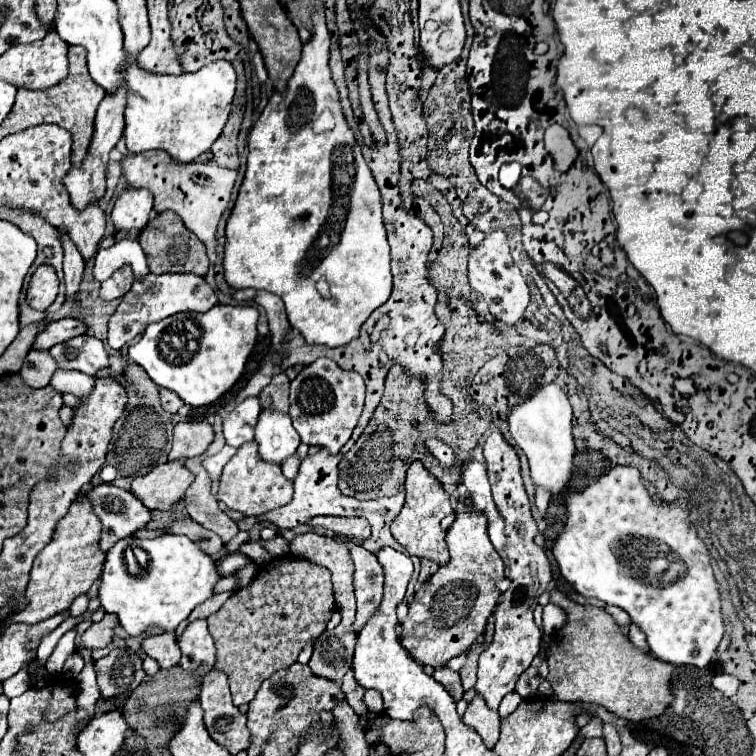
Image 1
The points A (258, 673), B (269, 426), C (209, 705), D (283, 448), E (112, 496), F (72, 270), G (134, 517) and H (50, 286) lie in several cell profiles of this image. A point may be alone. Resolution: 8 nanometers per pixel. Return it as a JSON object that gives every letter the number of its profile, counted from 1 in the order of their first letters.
{"A":1,"B":2,"C":3,"D":2,"E":4,"F":5,"G":4,"H":6}

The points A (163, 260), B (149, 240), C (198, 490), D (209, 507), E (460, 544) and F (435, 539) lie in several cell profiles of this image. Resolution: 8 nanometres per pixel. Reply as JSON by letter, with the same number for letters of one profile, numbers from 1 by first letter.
{"A":1,"B":1,"C":2,"D":2,"E":3,"F":4}

